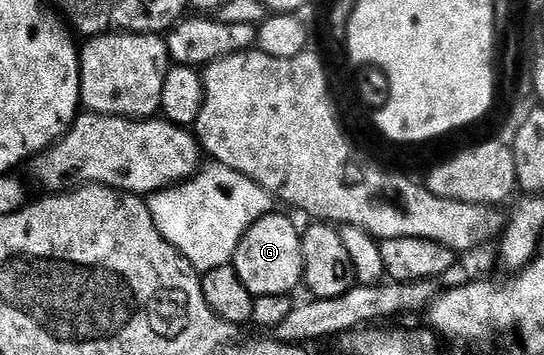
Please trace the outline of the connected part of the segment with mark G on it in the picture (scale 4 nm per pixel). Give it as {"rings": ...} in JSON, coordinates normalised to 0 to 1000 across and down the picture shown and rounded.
{"rings":[[[513,594],[491,600],[449,654],[426,744],[434,749],[438,786],[452,797],[465,839],[482,831],[537,831],[544,811],[553,811],[559,789],[553,665],[553,648],[544,648],[542,628],[520,611]]]}

